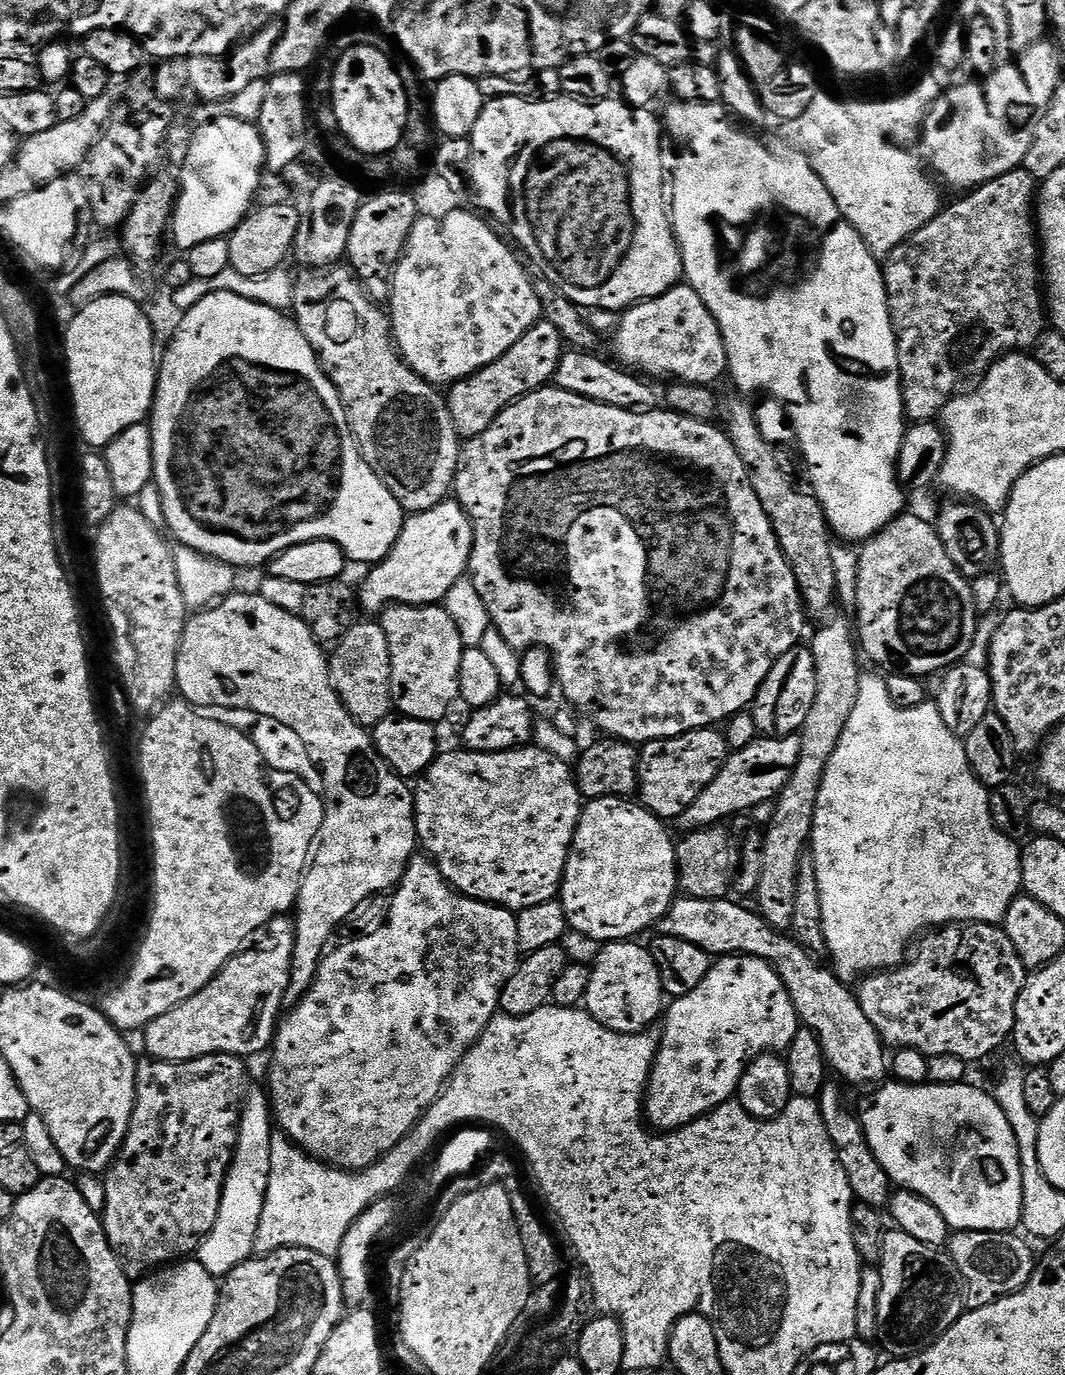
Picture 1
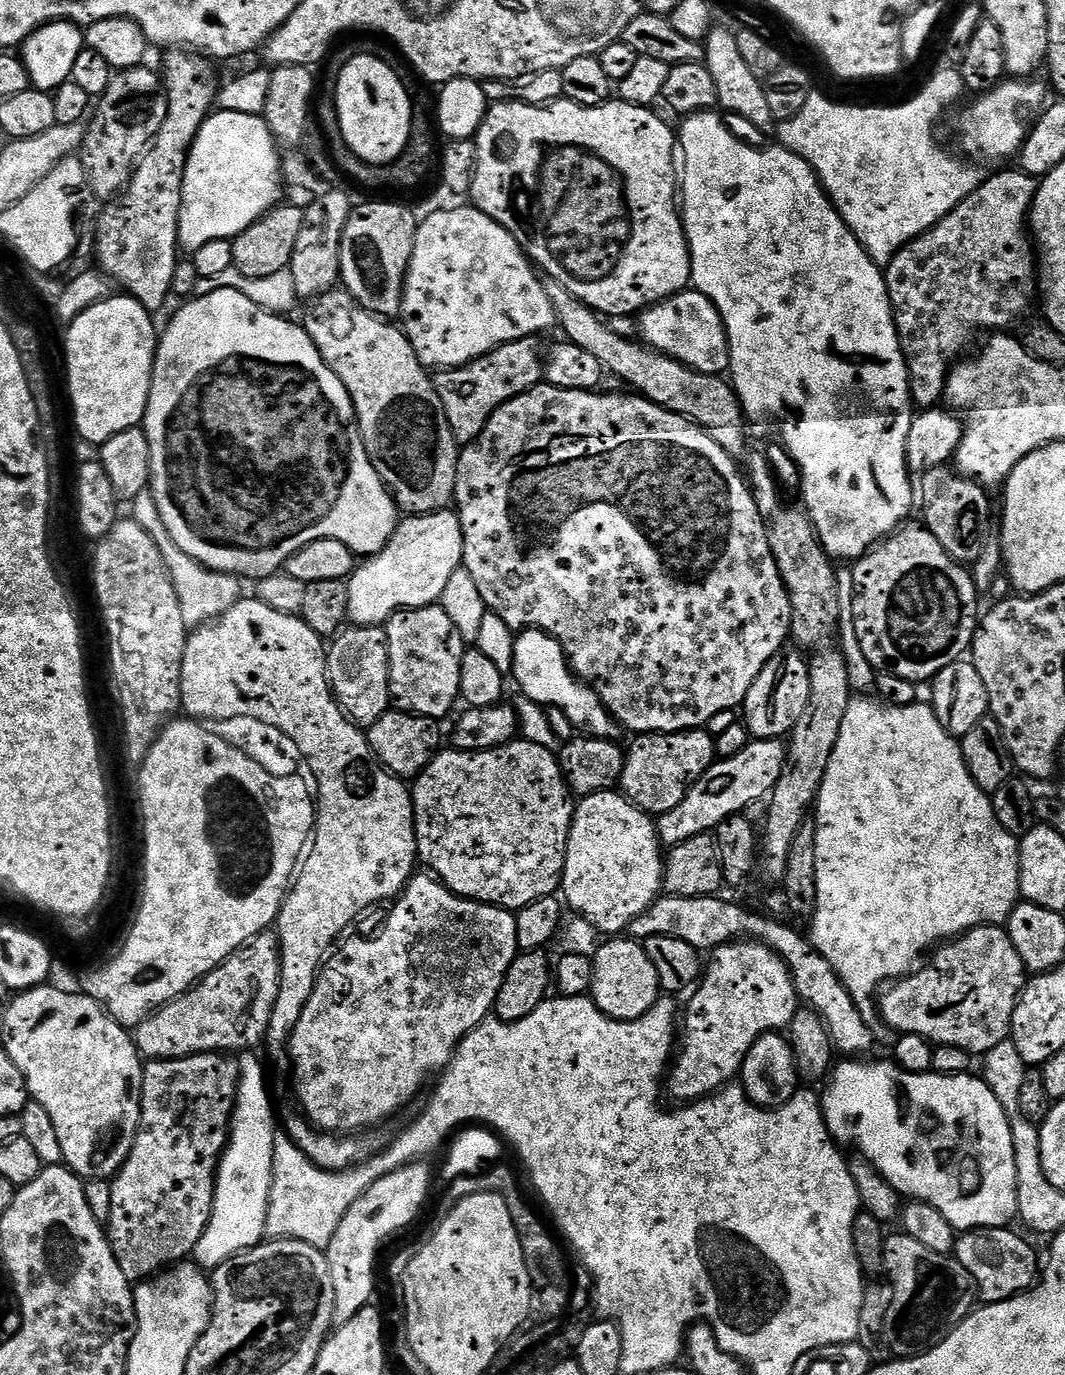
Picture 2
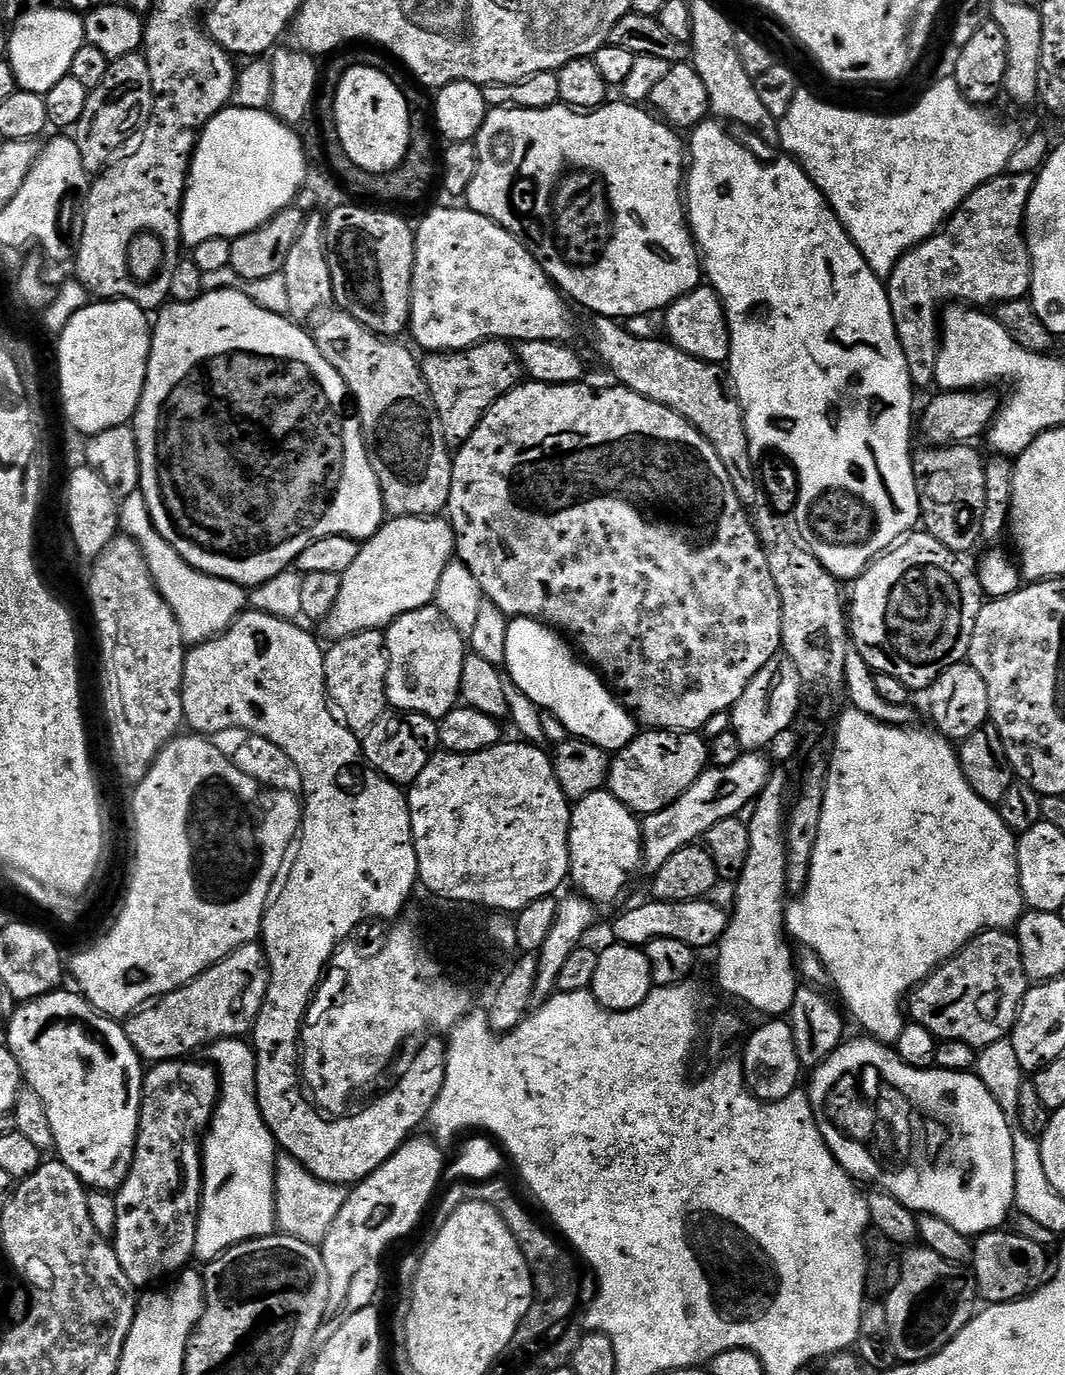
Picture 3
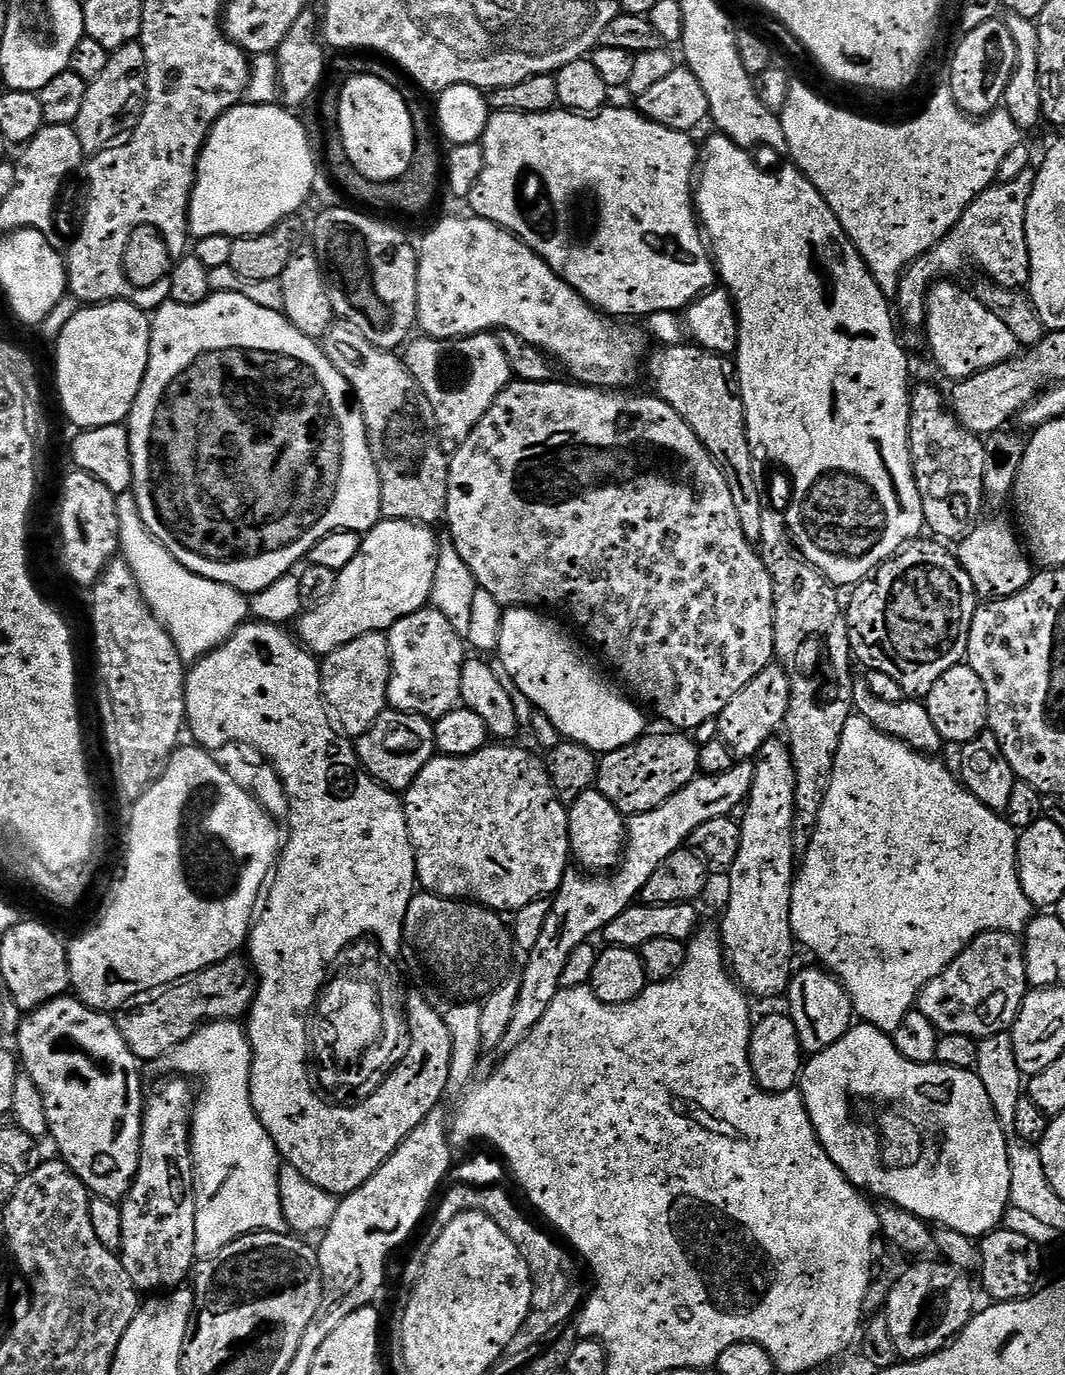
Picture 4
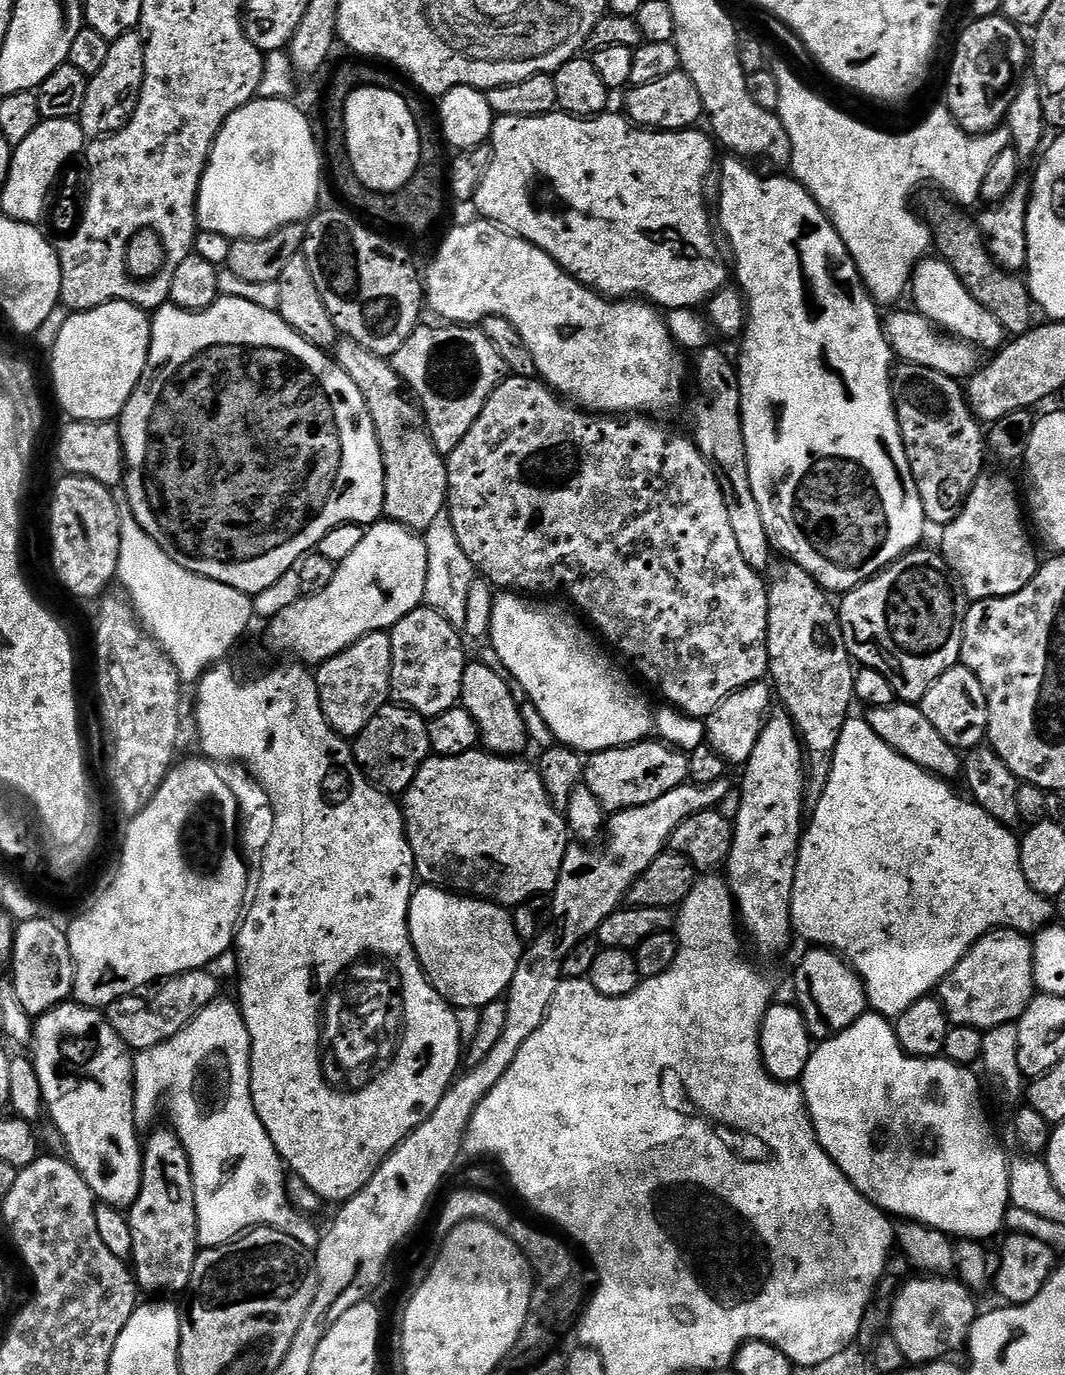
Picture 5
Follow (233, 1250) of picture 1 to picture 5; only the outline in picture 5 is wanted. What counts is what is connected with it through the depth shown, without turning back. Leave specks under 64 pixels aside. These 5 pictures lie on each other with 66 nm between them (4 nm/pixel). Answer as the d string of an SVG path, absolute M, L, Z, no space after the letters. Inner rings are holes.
M218 998L210 1006L206 1006L197 1012L196 1016L190 1023L186 1025L178 1034L174 1034L174 1038L163 1040L158 1046L153 1048L145 1048L137 1051L134 1056L132 1073L136 1079L136 1093L134 1094L134 1110L136 1111L137 1125L144 1126L148 1124L160 1112L163 1106L168 1111L170 1127L176 1136L182 1142L182 1146L188 1155L188 1161L192 1167L192 1181L194 1182L194 1202L196 1203L196 1238L201 1249L217 1248L223 1244L231 1244L233 1240L241 1235L242 1230L251 1230L261 1226L265 1228L273 1228L282 1234L286 1234L290 1238L294 1238L294 1242L301 1244L304 1249L315 1249L320 1243L322 1235L321 1229L316 1229L311 1224L307 1215L301 1214L292 1207L291 1200L288 1199L288 1185L286 1183L286 1168L280 1159L280 1155L276 1152L274 1142L270 1142L270 1138L266 1134L266 1130L262 1126L262 1122L258 1118L258 1114L254 1110L254 1102L252 1101L252 1043L250 1042L250 1034L246 1030L246 1022L244 1016L240 1012L239 1007L235 1003L232 1004L225 998Z

